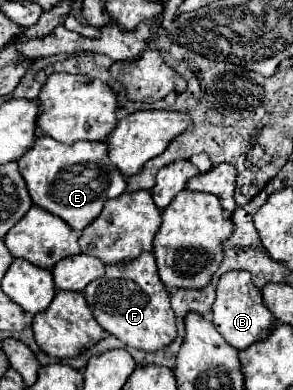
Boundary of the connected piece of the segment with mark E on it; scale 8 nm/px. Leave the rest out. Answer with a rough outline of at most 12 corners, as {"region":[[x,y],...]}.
{"region":[[36,139],[18,165],[34,205],[78,231],[122,195],[106,141]]}

